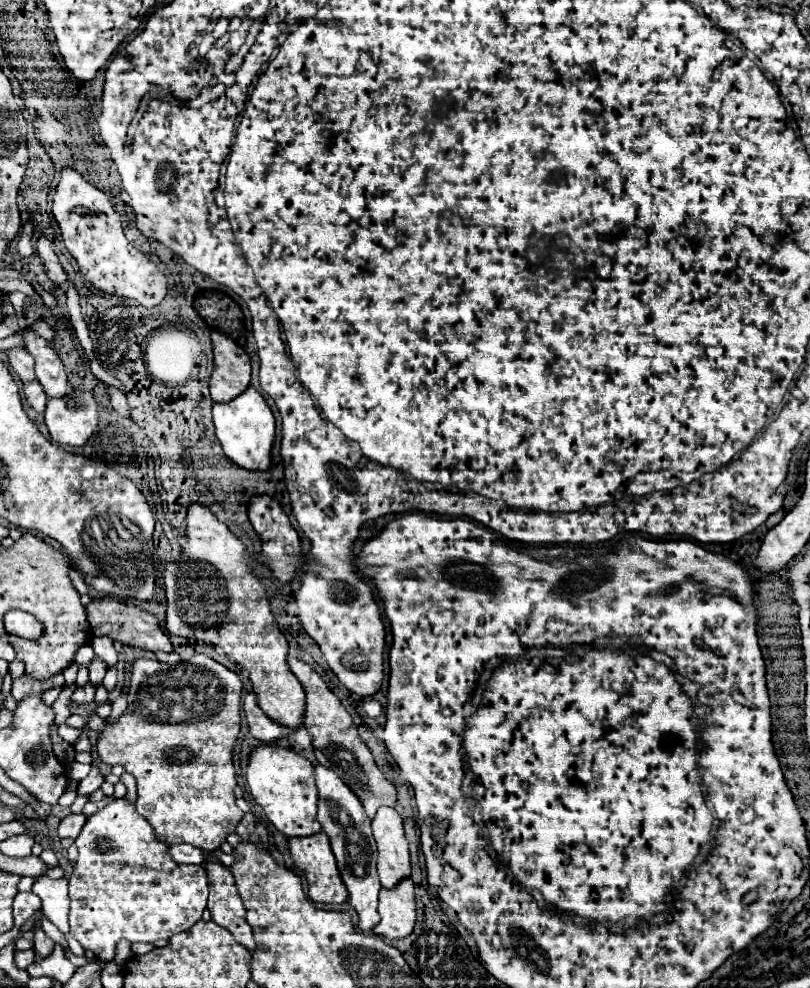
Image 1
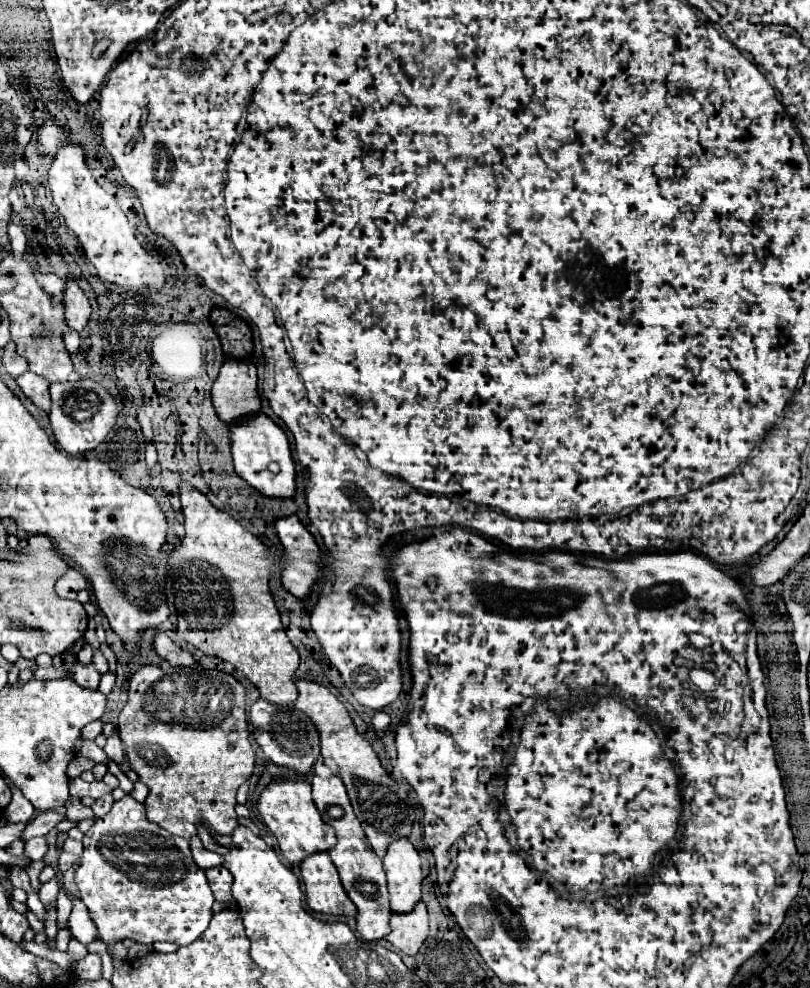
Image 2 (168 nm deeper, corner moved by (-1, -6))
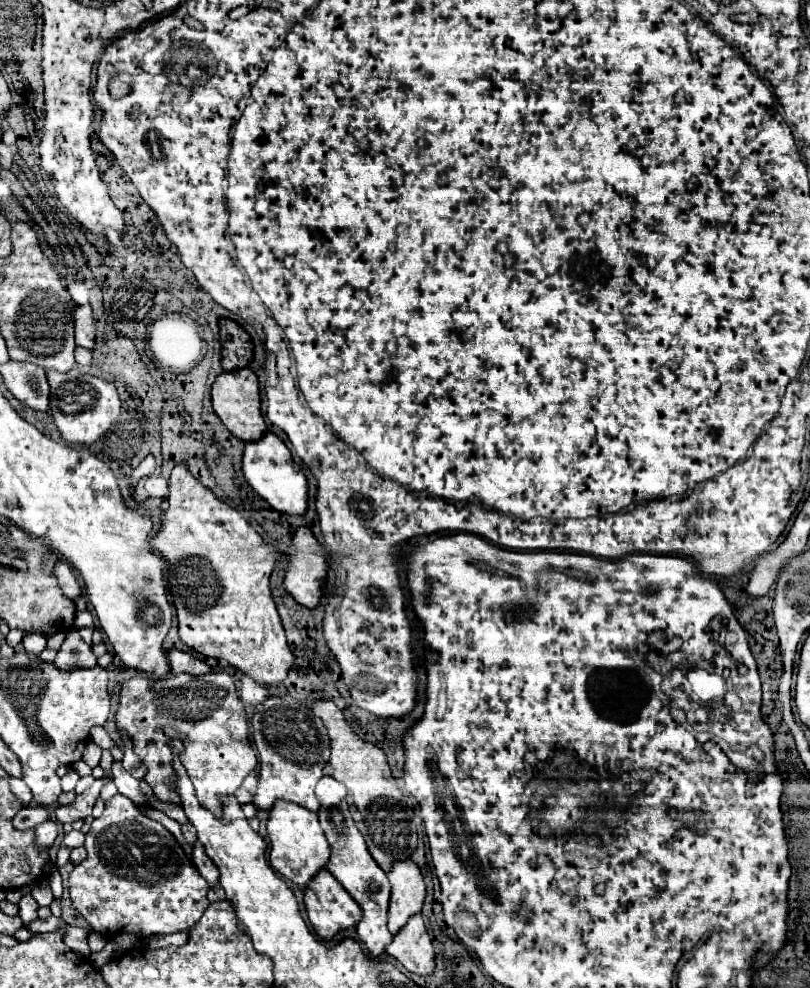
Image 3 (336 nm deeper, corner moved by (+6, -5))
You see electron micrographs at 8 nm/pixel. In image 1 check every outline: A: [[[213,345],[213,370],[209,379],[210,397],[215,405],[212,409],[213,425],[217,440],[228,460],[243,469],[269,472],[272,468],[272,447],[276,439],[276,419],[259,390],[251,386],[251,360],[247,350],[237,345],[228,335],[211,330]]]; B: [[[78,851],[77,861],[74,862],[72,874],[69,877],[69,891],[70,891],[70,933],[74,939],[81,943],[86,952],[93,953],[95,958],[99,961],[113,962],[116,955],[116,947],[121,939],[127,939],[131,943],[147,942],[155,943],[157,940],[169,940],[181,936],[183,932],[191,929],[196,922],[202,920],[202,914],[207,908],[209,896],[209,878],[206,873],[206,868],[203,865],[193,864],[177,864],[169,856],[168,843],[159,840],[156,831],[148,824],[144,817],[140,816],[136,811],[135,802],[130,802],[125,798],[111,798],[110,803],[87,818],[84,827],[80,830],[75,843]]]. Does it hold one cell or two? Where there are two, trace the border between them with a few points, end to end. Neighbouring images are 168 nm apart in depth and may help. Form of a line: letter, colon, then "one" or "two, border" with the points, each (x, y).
A: two, border (250, 386), (235, 397), (215, 404)
B: one

